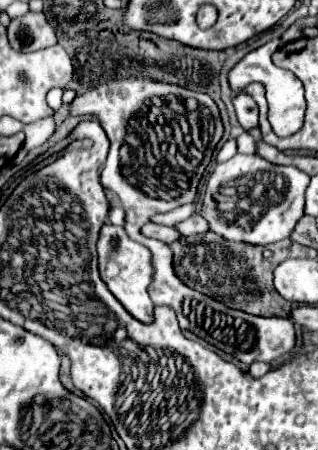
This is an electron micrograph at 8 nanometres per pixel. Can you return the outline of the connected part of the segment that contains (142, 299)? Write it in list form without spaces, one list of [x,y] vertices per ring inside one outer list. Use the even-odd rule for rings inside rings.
[[[104,224],[100,230],[100,240],[98,240],[98,270],[108,290],[136,320],[152,322],[154,304],[148,296],[148,286],[152,282],[152,264],[150,264],[148,248],[130,240],[122,226]]]

